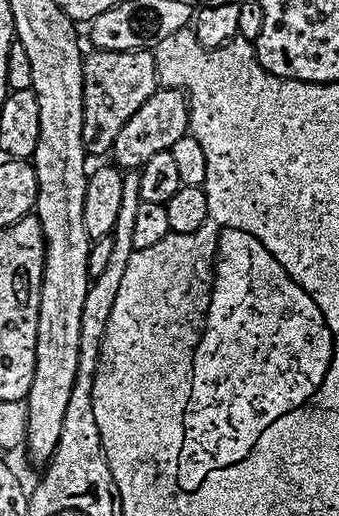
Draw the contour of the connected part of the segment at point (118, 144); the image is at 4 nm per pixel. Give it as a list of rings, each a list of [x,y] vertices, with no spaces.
[[[159,87],[151,95],[151,99],[147,99],[147,103],[143,103],[143,107],[139,107],[139,111],[135,111],[135,115],[127,119],[127,123],[123,123],[123,131],[119,131],[115,139],[111,157],[122,170],[137,171],[147,159],[151,159],[151,155],[172,150],[174,143],[188,133],[188,96],[179,89]]]

